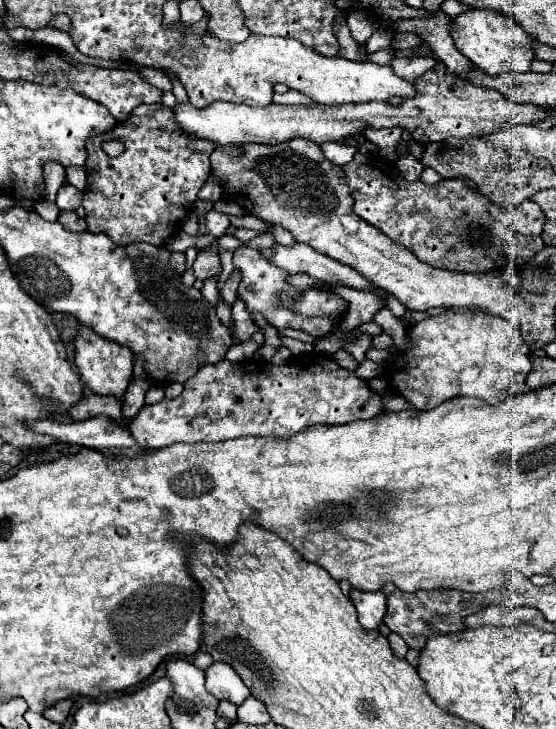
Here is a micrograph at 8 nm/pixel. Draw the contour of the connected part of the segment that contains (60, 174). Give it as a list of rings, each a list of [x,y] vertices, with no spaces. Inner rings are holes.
[[[47,163],[43,169],[43,177],[45,177],[45,199],[53,203],[57,191],[65,183],[65,169],[59,163]]]

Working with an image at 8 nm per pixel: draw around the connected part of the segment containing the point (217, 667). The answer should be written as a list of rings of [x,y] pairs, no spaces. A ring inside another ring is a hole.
[[[213,663],[209,669],[205,669],[205,675],[207,675],[207,691],[219,701],[241,705],[251,695],[241,677],[237,677],[233,667],[229,667],[227,663]]]

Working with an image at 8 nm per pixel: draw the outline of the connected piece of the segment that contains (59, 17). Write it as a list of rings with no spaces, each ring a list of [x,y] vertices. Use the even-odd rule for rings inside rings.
[[[57,13],[57,15],[53,15],[53,21],[49,21],[49,25],[47,27],[51,27],[51,29],[59,29],[59,31],[69,31],[71,29],[71,21],[69,21],[69,15],[65,15],[65,13]]]

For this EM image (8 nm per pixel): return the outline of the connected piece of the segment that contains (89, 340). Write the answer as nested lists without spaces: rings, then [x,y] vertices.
[[[79,325],[79,335],[75,337],[75,365],[79,369],[81,381],[91,389],[95,395],[113,395],[117,399],[123,399],[125,389],[129,387],[133,379],[133,363],[135,355],[131,349],[115,345],[113,341],[103,339],[89,327]]]

